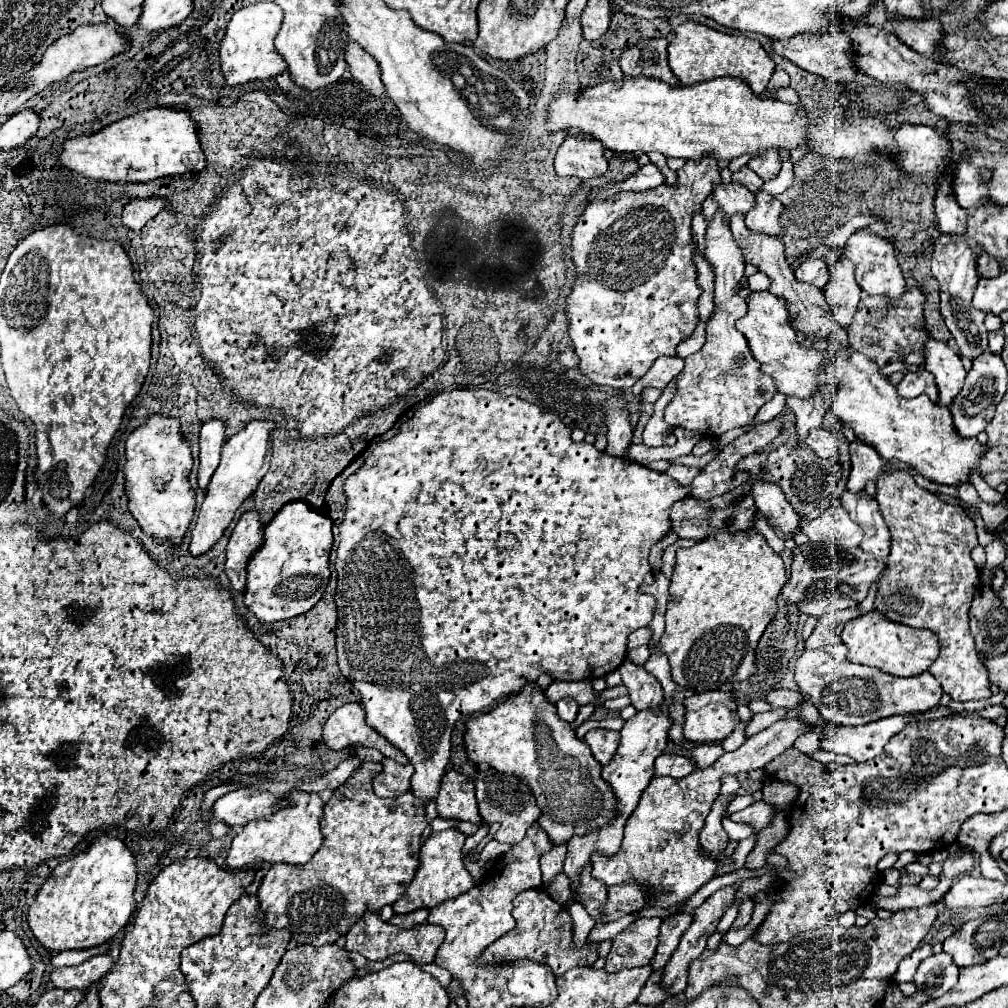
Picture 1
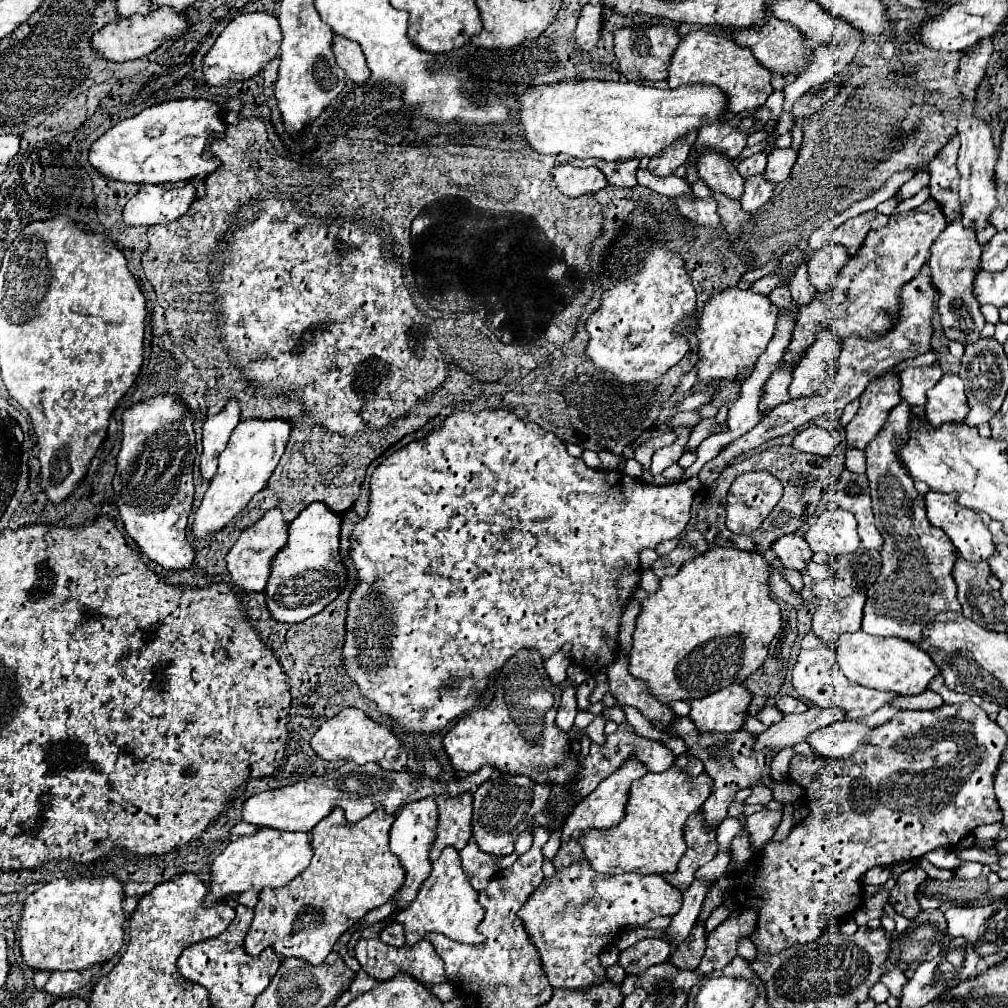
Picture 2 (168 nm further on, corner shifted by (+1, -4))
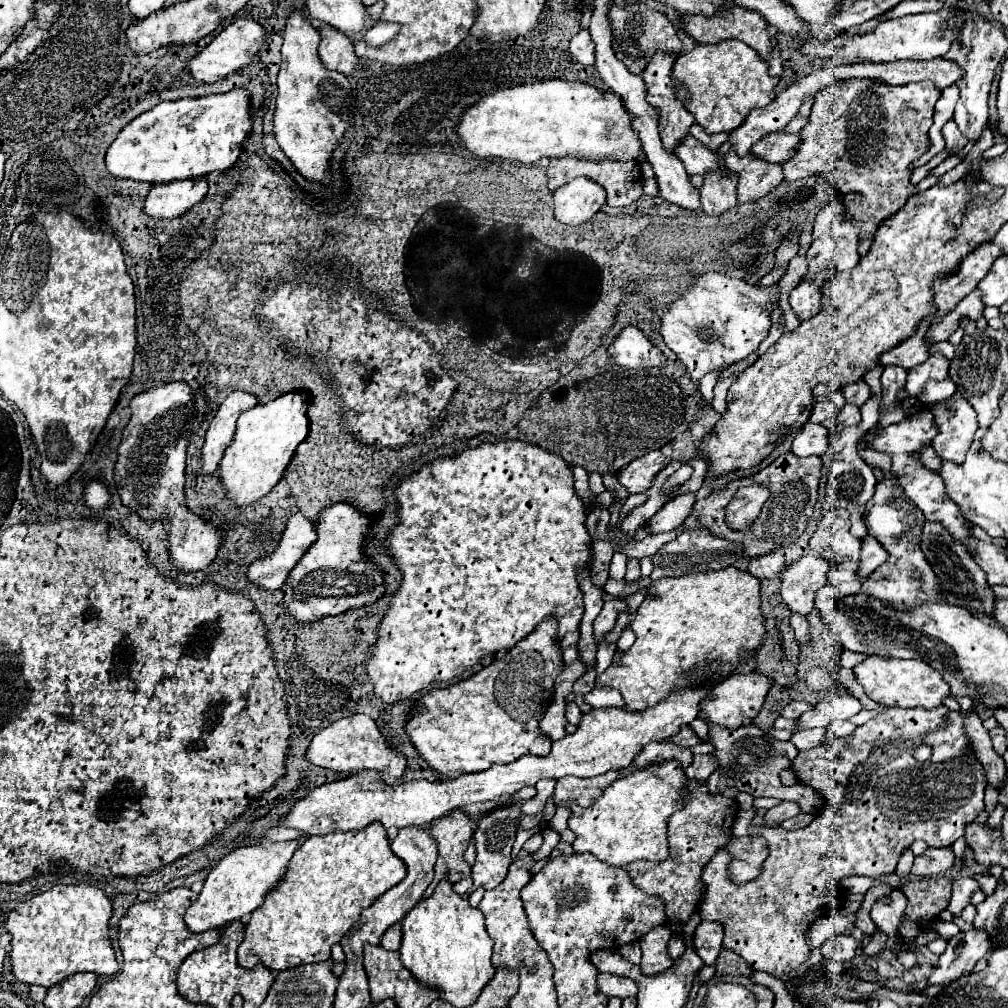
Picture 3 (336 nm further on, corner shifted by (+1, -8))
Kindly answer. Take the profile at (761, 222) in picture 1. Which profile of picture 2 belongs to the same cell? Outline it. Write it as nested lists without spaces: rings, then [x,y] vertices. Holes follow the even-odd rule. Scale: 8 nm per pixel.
[[[764,174],[750,176],[748,180],[744,180],[744,196],[740,198],[742,210],[746,212],[759,210],[771,199],[772,190],[774,190],[774,184],[764,180]]]

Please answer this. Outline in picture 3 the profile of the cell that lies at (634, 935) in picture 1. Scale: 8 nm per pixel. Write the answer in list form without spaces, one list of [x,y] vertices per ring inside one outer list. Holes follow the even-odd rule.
[[[660,926],[660,928],[654,928],[652,932],[648,932],[640,940],[640,948],[642,948],[640,970],[642,970],[642,974],[654,976],[672,966],[672,958],[666,952],[670,934],[672,934],[672,930],[668,926]]]

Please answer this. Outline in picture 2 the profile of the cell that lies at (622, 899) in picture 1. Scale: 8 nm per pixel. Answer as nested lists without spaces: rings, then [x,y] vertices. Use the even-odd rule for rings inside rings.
[[[582,858],[564,870],[556,870],[554,876],[544,878],[540,888],[520,908],[518,916],[542,956],[542,968],[550,984],[564,990],[586,990],[608,978],[598,956],[622,930],[644,926],[656,916],[674,916],[680,906],[682,892],[672,888],[662,876],[632,872],[600,876],[592,872],[588,858]]]

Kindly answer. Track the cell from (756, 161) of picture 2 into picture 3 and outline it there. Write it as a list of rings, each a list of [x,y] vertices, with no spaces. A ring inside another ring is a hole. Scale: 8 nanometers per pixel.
[[[776,132],[776,134],[768,134],[764,140],[754,144],[750,156],[772,164],[782,164],[794,154],[798,144],[800,144],[800,134]]]

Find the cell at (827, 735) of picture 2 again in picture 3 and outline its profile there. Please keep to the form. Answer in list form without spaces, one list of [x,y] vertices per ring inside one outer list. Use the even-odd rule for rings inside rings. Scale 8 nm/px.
[[[812,728],[812,730],[800,730],[800,732],[792,734],[790,740],[798,750],[810,750],[814,746],[824,744],[826,736],[828,736],[826,728]]]

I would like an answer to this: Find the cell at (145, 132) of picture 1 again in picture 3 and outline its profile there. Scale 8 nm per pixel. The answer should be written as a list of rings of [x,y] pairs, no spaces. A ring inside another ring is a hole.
[[[242,88],[206,98],[162,102],[120,130],[106,152],[106,170],[116,178],[148,184],[168,184],[224,172],[234,166],[242,142],[250,134],[248,104],[248,92]]]

